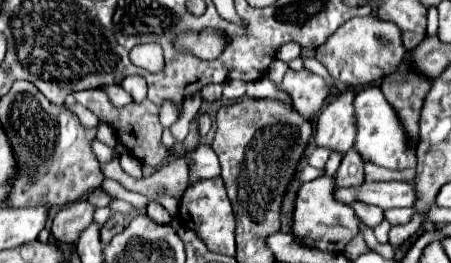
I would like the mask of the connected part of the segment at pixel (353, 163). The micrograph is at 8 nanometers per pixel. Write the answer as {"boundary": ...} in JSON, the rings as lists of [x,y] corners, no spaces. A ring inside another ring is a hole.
{"boundary":[[[352,148],[344,154],[342,164],[336,172],[336,186],[340,188],[356,188],[364,182],[364,160],[362,156]]]}

